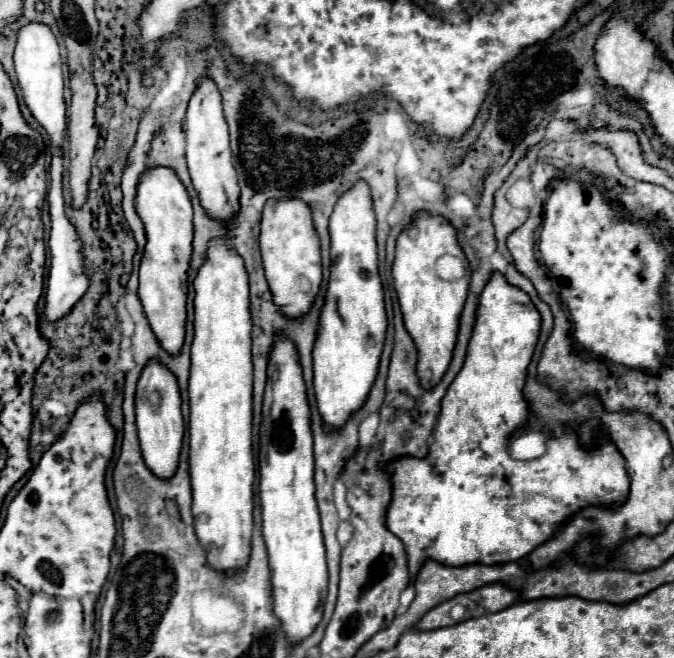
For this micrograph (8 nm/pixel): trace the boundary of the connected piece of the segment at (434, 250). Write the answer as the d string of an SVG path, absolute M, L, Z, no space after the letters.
M418 213L412 227L404 229L396 241L396 259L392 265L394 289L398 293L404 327L418 349L416 375L420 379L422 389L426 391L440 383L442 375L446 373L450 365L452 351L458 337L458 321L460 321L460 313L462 313L466 293L468 293L468 283L470 283L470 275L464 275L458 281L444 281L436 275L434 263L440 255L446 255L446 253L466 261L456 239L456 229L442 217Z

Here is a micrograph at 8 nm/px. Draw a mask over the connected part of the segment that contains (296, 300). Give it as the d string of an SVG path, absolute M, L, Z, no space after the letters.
M300 199L268 201L260 221L260 253L270 295L284 315L306 315L320 291L320 241L312 223L310 207Z

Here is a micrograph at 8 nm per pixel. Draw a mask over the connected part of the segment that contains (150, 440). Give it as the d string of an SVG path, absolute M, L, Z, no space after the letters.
M150 361L136 387L136 425L140 437L140 451L146 467L160 479L174 477L178 469L182 437L184 437L184 421L180 411L180 389L176 377L158 361Z

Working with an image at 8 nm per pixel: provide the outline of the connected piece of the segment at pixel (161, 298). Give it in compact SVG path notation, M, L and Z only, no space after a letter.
M170 167L148 169L136 195L136 211L146 227L146 251L140 263L140 301L148 323L158 335L158 343L170 355L178 355L186 335L186 295L188 295L188 263L192 255L192 203L186 187Z

